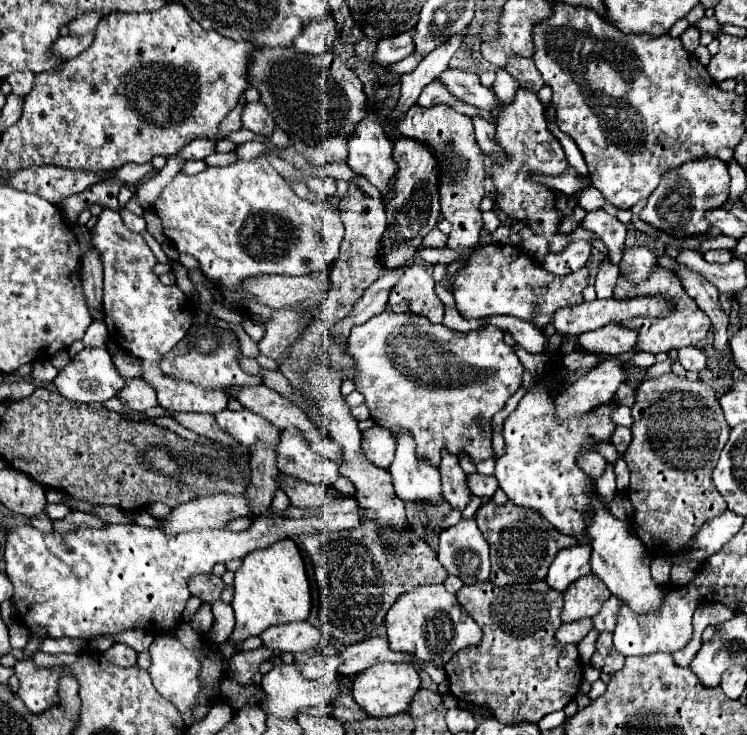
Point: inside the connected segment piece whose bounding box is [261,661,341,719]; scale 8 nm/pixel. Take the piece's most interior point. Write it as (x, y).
(287, 690)

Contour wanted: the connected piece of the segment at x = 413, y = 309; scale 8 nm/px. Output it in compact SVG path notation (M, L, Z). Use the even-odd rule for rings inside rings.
M411 263L393 285L389 307L393 313L423 315L431 323L443 321L443 303L435 295L433 279L421 263Z

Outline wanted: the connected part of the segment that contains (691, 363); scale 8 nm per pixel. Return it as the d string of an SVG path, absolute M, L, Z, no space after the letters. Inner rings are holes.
M685 347L685 349L681 349L679 351L679 363L687 369L687 371L701 371L701 369L705 369L705 353L701 351L701 349L689 349L689 347Z

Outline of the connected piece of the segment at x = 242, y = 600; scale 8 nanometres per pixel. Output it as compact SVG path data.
M281 539L279 543L259 549L249 553L243 559L241 569L235 573L235 597L233 597L233 609L235 609L235 629L229 637L229 641L221 645L199 645L199 633L191 629L189 623L179 625L177 629L177 639L183 639L187 647L193 647L197 655L201 655L201 661L205 661L205 667L201 669L201 683L215 687L215 683L223 677L227 661L235 647L243 643L247 637L257 637L265 629L281 623L291 623L291 621L305 621L309 617L309 605L311 605L311 595L309 595L309 581L305 575L303 559L301 553L291 539Z

